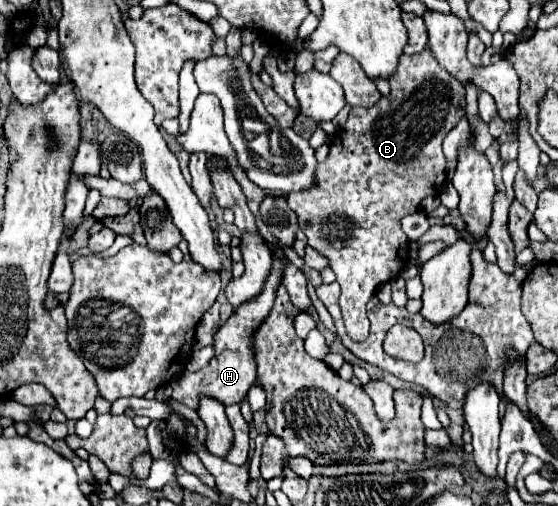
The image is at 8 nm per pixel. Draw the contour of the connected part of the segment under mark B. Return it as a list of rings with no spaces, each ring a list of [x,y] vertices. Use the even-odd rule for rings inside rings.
[[[429,49],[417,55],[401,55],[399,67],[393,79],[389,79],[389,85],[389,97],[381,97],[379,103],[369,109],[351,109],[345,129],[337,131],[331,141],[327,161],[317,167],[315,185],[289,195],[289,207],[297,213],[299,227],[307,235],[309,245],[329,259],[329,265],[337,275],[337,283],[341,285],[339,307],[347,335],[353,341],[365,341],[369,335],[369,319],[365,313],[367,301],[383,283],[395,279],[407,265],[409,239],[401,229],[401,219],[419,211],[421,201],[429,195],[437,195],[443,187],[447,175],[441,143],[465,115],[465,87],[439,67]],[[341,223],[347,225],[349,233],[341,233]]]

